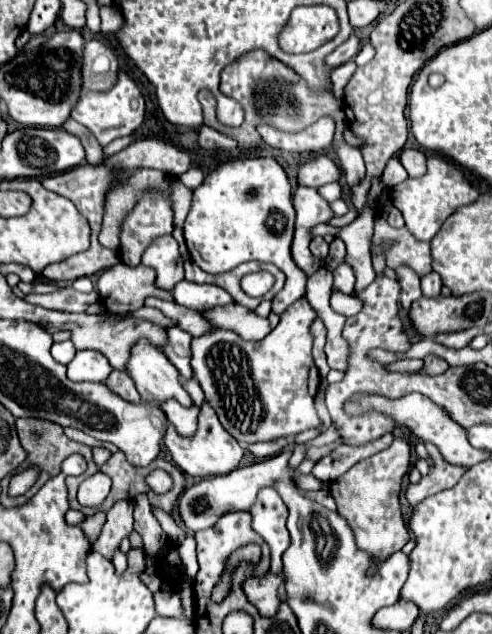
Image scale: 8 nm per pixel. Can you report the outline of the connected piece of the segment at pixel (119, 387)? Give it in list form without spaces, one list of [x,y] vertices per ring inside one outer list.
[[[113,370],[111,376],[105,380],[105,386],[111,388],[111,392],[115,392],[117,396],[121,396],[127,402],[141,402],[141,396],[139,396],[133,380],[127,376],[127,372]]]

